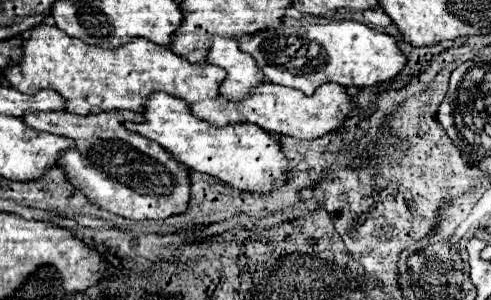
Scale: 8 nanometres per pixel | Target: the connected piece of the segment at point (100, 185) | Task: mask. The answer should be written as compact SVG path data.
M104 111L90 115L72 113L30 113L22 117L28 127L74 139L74 149L58 157L68 181L80 189L96 207L124 219L166 219L188 209L190 179L188 167L172 159L160 145L124 129L124 121L142 121L134 111Z

